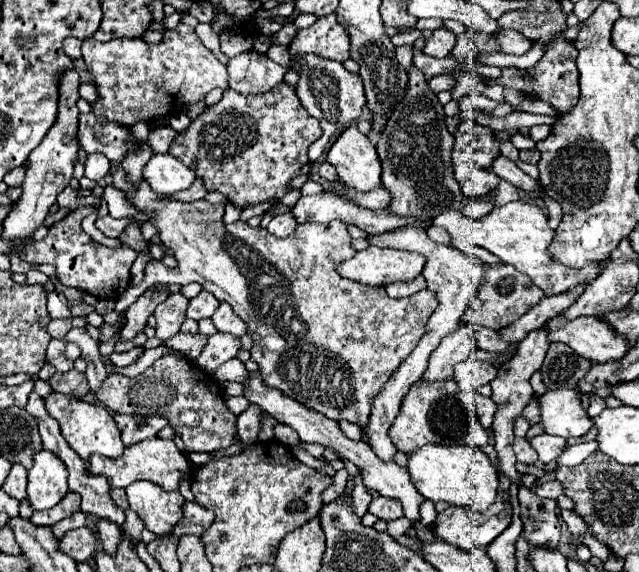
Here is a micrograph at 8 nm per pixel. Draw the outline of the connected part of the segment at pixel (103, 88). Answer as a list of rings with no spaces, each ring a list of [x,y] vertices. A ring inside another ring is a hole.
[[[178,24],[172,30],[164,32],[160,44],[146,44],[142,38],[114,38],[112,42],[96,42],[94,38],[84,40],[82,58],[86,62],[88,72],[94,76],[94,86],[98,100],[92,102],[92,112],[120,126],[134,126],[136,122],[152,122],[156,118],[168,116],[174,112],[174,106],[196,104],[204,100],[204,96],[214,88],[228,88],[228,70],[196,36],[194,28],[186,24]]]

